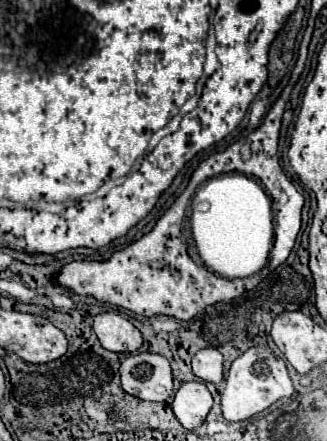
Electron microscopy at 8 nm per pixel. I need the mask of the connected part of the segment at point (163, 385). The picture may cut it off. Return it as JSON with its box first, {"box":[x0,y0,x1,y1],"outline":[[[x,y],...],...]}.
{"box":[119,354,173,402],"outline":[[[131,354],[119,368],[123,390],[151,402],[165,402],[173,392],[171,364],[161,354]]]}

